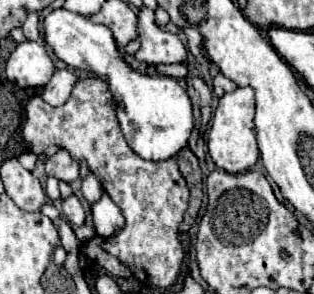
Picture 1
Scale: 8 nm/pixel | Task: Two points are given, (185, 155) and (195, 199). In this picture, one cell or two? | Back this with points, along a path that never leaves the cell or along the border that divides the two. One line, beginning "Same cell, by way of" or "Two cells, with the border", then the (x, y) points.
Same cell, by way of (194, 166)

